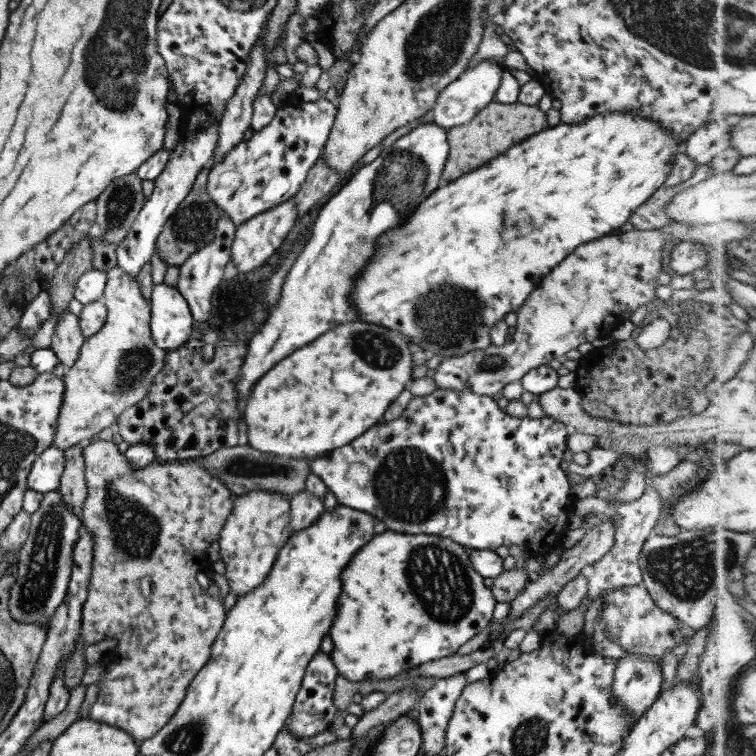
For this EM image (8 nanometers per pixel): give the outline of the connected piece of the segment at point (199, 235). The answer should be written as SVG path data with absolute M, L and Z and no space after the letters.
M209 164L205 165L197 173L191 190L185 198L177 205L177 208L165 221L161 232L157 235L155 248L160 259L167 265L178 267L187 260L190 254L207 246L214 237L217 219L220 217L220 208L215 206L206 191L207 175L210 171Z

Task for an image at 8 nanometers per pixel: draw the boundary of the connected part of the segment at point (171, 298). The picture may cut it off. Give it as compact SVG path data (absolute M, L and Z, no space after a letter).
M165 283L153 285L150 292L149 330L156 347L169 351L193 337L195 322L187 301Z

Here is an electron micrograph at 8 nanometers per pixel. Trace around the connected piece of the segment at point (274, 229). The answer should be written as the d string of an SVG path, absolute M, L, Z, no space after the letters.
M291 197L239 224L233 233L234 239L230 246L230 260L238 272L249 272L264 264L265 260L281 246L283 238L295 224L296 216L298 216L298 210L293 197Z

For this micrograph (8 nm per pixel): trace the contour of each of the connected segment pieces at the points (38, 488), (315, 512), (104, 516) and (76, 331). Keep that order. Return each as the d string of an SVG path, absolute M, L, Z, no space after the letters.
M55 447L46 448L31 463L26 476L26 488L41 494L55 491L63 469L63 451Z
M305 489L293 494L288 504L291 533L310 527L324 512L322 501Z
M93 439L86 442L82 447L82 457L84 460L84 481L86 484L87 498L81 506L80 526L84 528L84 532L92 536L92 559L91 572L88 582L86 599L83 601L80 614L80 630L78 636L81 637L83 645L92 645L102 640L116 640L117 648L113 651L119 657L120 662L105 664L104 673L98 679L98 693L96 700L88 710L89 718L95 722L105 723L112 727L125 728L125 732L129 730L129 736L133 736L135 740L147 740L151 738L164 724L173 716L177 710L179 703L185 696L185 691L195 673L205 666L209 658L211 646L214 638L218 635L219 629L226 617L224 604L218 598L212 598L205 593L205 589L199 587L195 581L195 574L201 570L206 570L209 566L206 556L207 547L219 538L219 531L225 522L225 519L231 514L231 508L237 499L237 494L233 494L231 490L227 490L224 484L215 480L200 465L200 462L193 459L183 459L179 461L168 461L167 463L151 462L143 468L133 470L128 465L128 460L123 453L117 451L117 446L111 441L99 441Z
M67 310L55 325L55 331L51 335L48 346L55 353L58 363L66 370L75 363L84 341L78 324L77 315Z

